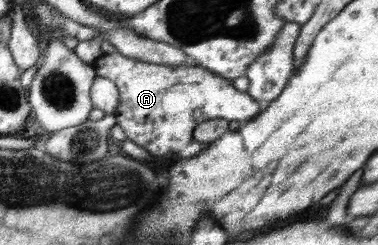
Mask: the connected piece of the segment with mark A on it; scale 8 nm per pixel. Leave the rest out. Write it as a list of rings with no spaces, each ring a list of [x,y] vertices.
[[[116,51],[102,54],[90,64],[98,76],[111,79],[118,88],[120,99],[114,115],[118,120],[117,124],[125,131],[126,137],[152,153],[162,153],[162,155],[164,153],[178,153],[178,149],[182,145],[192,141],[192,131],[202,121],[222,118],[229,122],[238,121],[243,124],[252,121],[263,111],[263,105],[258,100],[252,99],[248,92],[236,91],[234,86],[230,87],[226,83],[224,76],[219,76],[204,66],[171,66],[148,63],[130,59]]]

